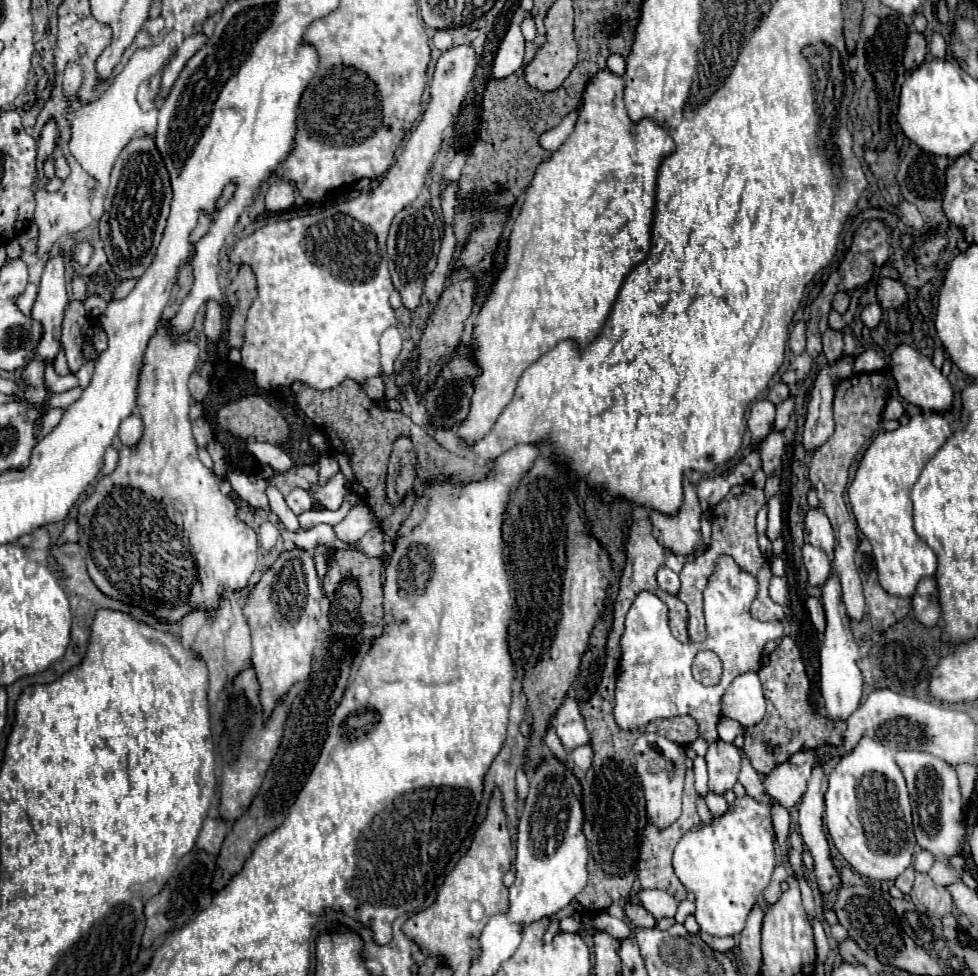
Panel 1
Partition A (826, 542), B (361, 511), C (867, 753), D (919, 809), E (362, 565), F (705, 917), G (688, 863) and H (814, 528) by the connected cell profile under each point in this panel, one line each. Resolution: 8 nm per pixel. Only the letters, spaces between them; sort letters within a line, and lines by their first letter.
A H
B
C
D
E
F G

